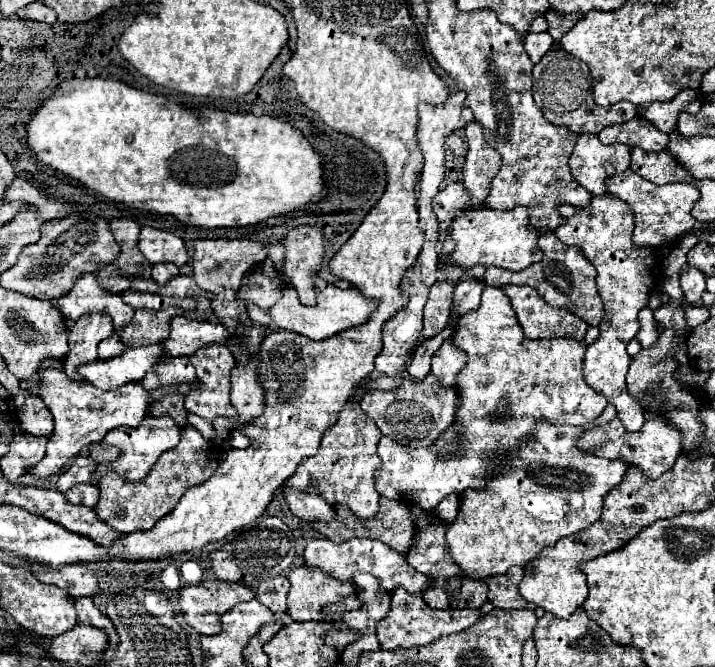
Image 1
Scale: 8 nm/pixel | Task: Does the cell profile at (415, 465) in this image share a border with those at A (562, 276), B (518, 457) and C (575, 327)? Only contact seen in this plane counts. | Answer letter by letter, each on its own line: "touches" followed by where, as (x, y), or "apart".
A: touches (493, 285)
B: touches (517, 448)
C: touches (523, 330)

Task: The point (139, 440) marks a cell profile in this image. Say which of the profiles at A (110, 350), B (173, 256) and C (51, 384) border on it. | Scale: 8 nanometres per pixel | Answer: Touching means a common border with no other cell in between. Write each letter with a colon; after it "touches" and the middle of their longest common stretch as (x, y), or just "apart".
A: apart
B: apart
C: touches (124, 426)

